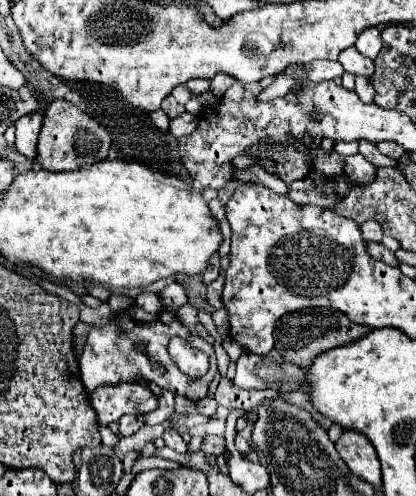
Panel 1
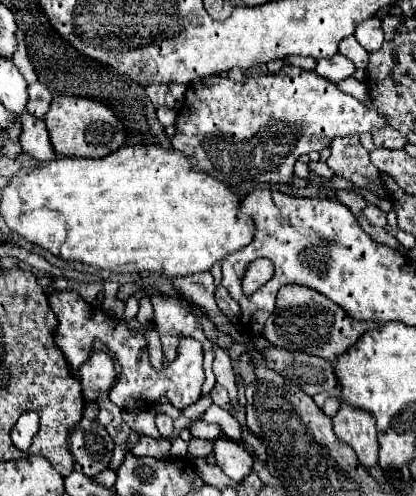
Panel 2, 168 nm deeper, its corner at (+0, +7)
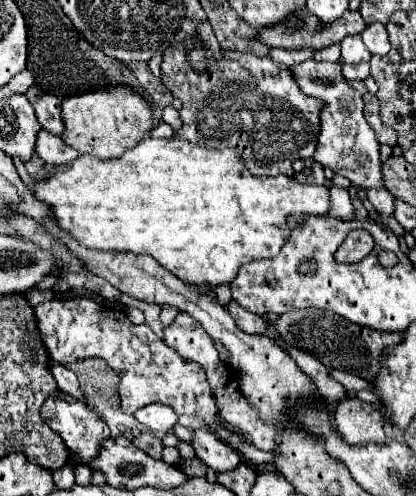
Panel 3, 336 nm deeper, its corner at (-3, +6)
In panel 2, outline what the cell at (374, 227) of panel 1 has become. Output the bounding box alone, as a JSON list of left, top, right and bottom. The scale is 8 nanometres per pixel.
[364,203,386,227]

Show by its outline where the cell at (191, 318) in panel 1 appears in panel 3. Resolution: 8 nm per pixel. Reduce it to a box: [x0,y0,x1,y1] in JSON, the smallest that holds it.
[189,430,241,472]

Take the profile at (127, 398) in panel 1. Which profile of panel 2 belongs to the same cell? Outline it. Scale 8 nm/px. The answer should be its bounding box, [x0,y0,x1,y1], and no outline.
[48,291,204,411]

